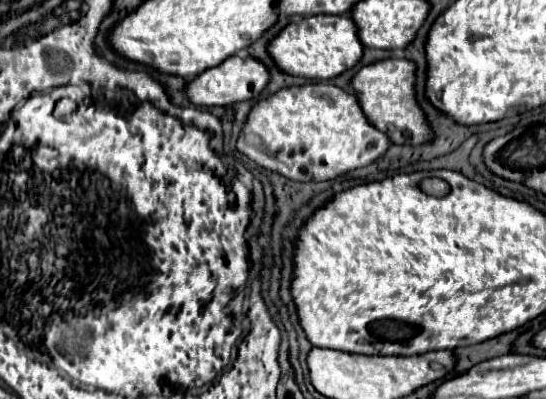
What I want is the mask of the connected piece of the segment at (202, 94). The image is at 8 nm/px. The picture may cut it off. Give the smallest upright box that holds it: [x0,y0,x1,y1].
[187,52,269,106]

